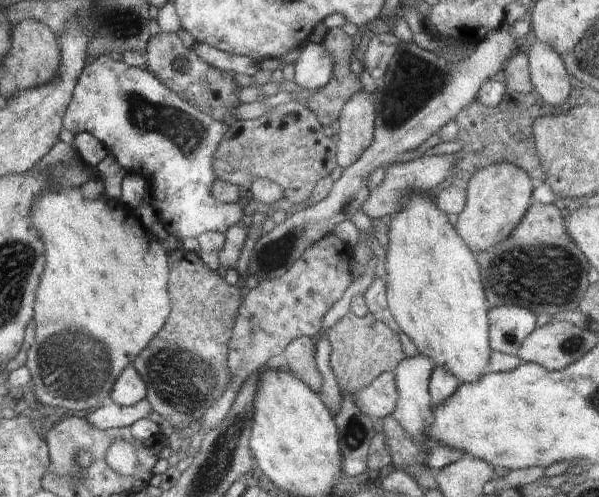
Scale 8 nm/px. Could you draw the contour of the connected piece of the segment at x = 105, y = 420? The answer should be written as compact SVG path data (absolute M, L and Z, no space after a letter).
M108 398L95 411L88 412L86 418L93 427L115 429L131 427L135 422L148 418L151 411L152 409L146 399L134 406L121 407Z

